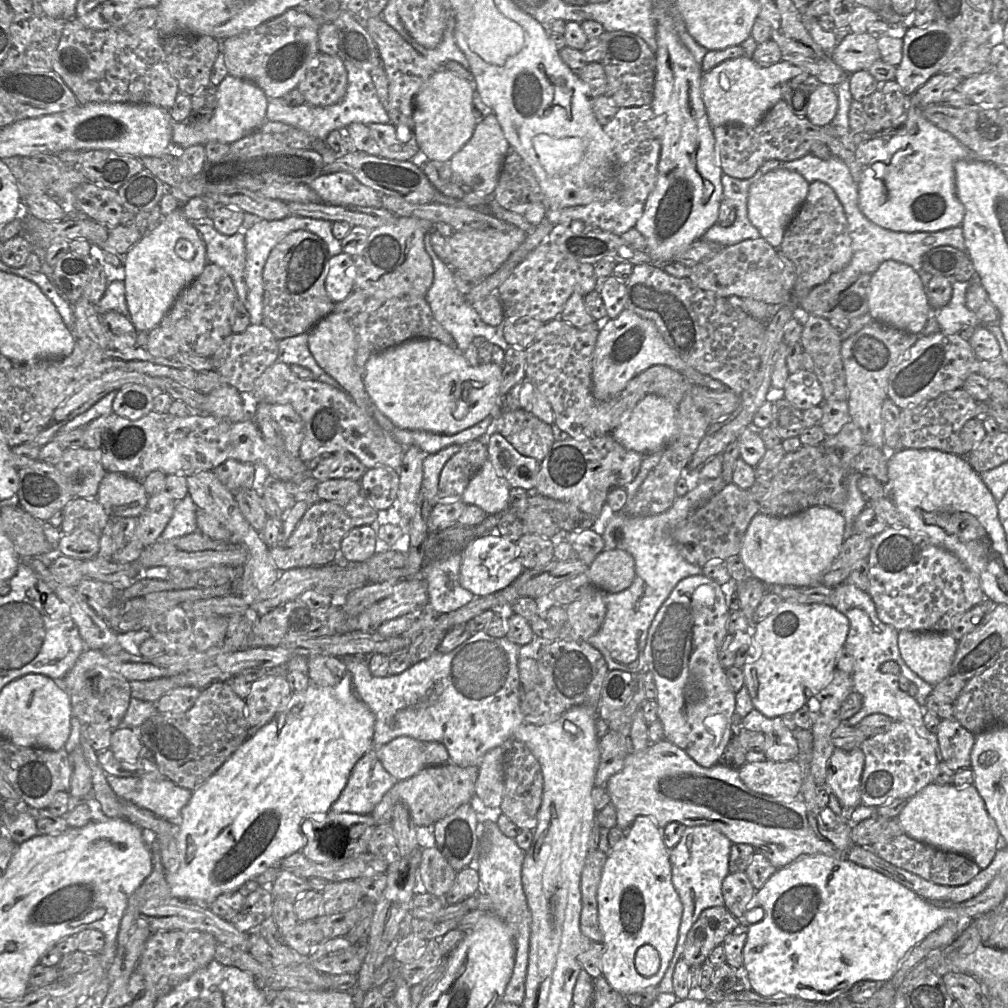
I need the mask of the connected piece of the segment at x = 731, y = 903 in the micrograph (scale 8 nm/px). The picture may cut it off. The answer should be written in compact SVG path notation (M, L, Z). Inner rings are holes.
M746 872L729 873L722 883L724 906L733 914L737 921L746 927L749 923L745 920L748 903L756 892Z

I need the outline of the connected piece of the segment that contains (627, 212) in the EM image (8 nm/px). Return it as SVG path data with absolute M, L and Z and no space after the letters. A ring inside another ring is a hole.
M650 107L619 108L614 118L603 129L612 142L617 188L607 200L560 210L558 224L581 221L586 226L621 236L636 226L655 187L663 135L662 119L657 117Z

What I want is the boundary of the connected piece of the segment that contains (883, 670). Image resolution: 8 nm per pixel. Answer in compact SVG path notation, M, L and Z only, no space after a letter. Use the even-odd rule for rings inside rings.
M847 581L834 587L833 604L831 606L849 619L850 630L846 647L855 658L852 673L853 692L857 692L863 697L861 709L847 722L842 723L857 726L865 717L871 714L884 714L893 721L908 723L932 745L940 762L943 761L937 734L929 731L924 724L924 704L933 693L934 686L920 678L904 662L898 646L899 631L879 619L875 603L868 592L862 591ZM901 677L917 685L918 694L916 698L900 689L899 680Z

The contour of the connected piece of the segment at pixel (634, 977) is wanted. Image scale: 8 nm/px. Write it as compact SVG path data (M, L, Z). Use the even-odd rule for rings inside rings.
M638 816L625 835L608 853L597 890L598 920L604 945L601 956L602 975L617 992L623 996L646 988L656 988L663 979L679 937L683 905L672 883L669 859L670 850L663 841L662 830L650 816ZM643 945L653 946L660 956L660 968L650 977L640 975L635 968L635 954Z

